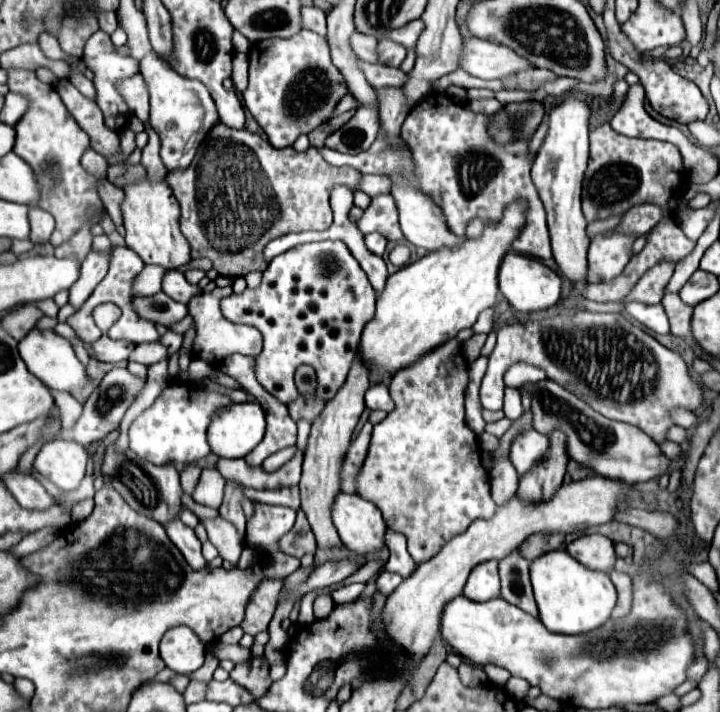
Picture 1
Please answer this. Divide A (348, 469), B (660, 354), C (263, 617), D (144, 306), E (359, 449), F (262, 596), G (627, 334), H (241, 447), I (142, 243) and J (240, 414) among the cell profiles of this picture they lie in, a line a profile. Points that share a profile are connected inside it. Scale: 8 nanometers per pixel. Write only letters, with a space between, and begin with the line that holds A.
A E
B G
C F
D
H J
I

